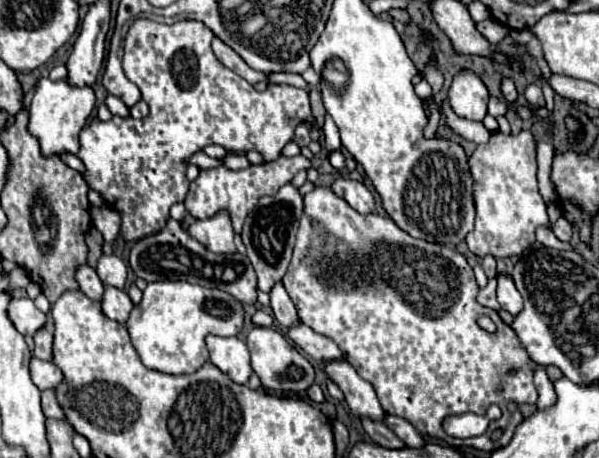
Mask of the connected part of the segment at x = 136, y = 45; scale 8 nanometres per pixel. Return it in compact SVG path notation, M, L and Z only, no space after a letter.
M136 20L124 40L122 66L124 74L140 88L142 98L150 108L150 114L142 122L122 122L116 116L108 122L94 118L92 124L82 128L80 132L78 158L86 166L84 178L90 188L102 194L108 206L120 212L122 236L126 240L140 240L164 228L170 206L182 202L188 192L190 182L184 174L184 162L204 146L220 144L226 148L226 152L232 154L256 150L262 154L264 160L276 160L282 148L294 140L294 128L298 124L310 120L310 124L316 128L306 90L274 84L270 84L264 92L254 90L244 78L240 78L234 70L226 68L214 56L210 48L212 38L214 32L210 32L210 28L206 28L206 24L198 20L180 20L170 26L152 20Z

